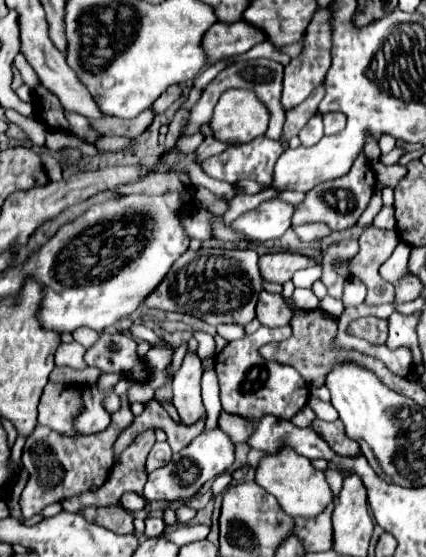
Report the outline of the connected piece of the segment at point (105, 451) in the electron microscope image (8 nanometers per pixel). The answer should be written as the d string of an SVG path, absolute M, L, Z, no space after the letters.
M121 396L121 404L123 406L119 408L119 412L113 414L111 424L97 434L69 438L45 426L37 426L33 430L33 434L27 438L23 448L23 466L29 472L29 480L19 500L23 518L31 518L33 514L39 514L49 504L63 502L67 498L73 498L103 486L103 482L107 480L113 468L113 442L117 440L119 432L125 426L129 426L133 420L133 412L129 408L127 396Z

